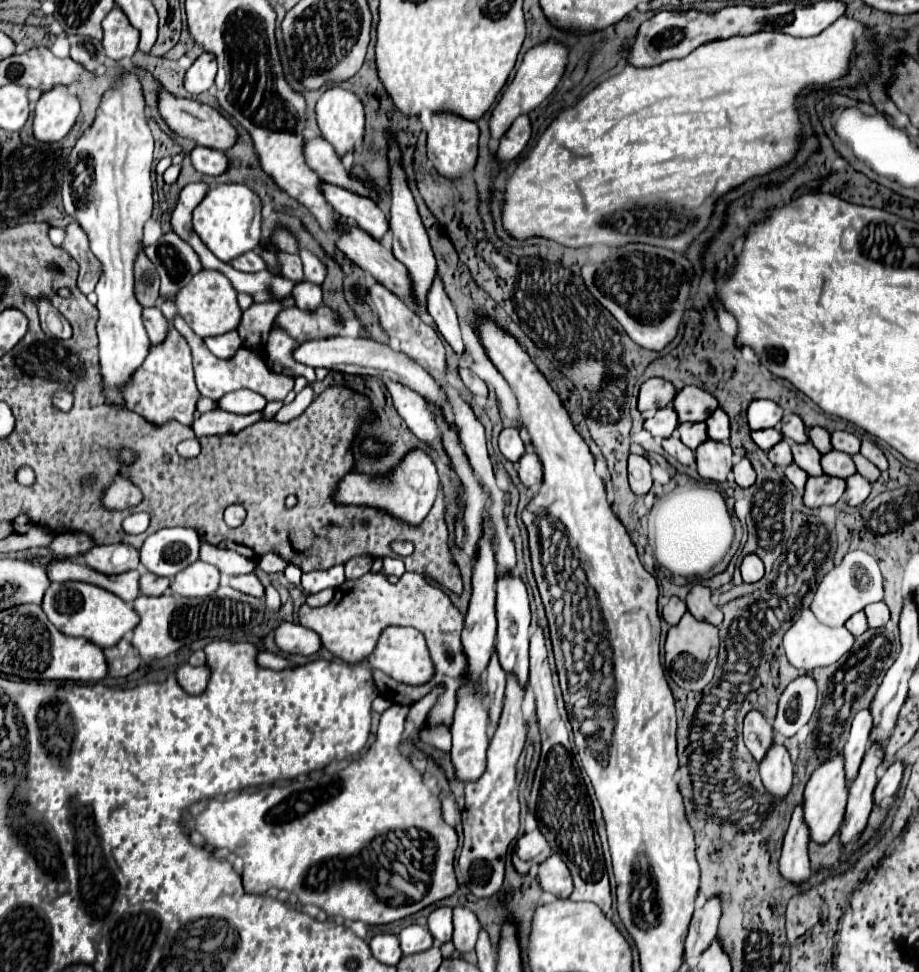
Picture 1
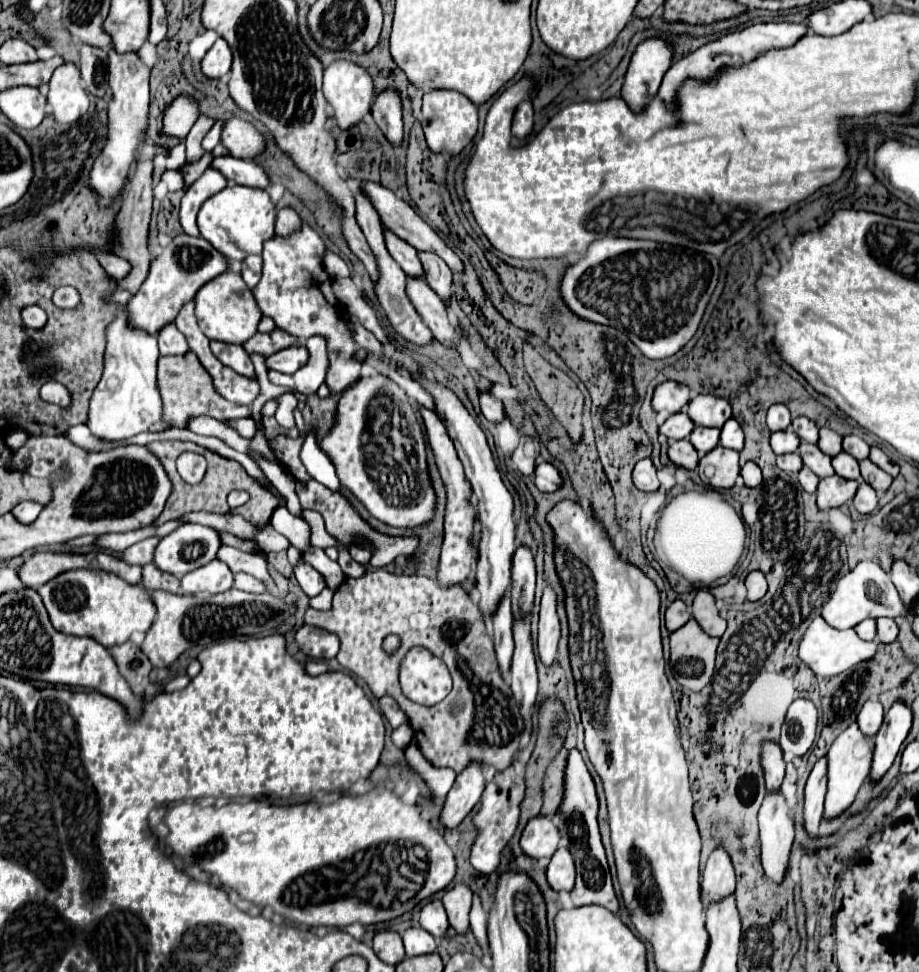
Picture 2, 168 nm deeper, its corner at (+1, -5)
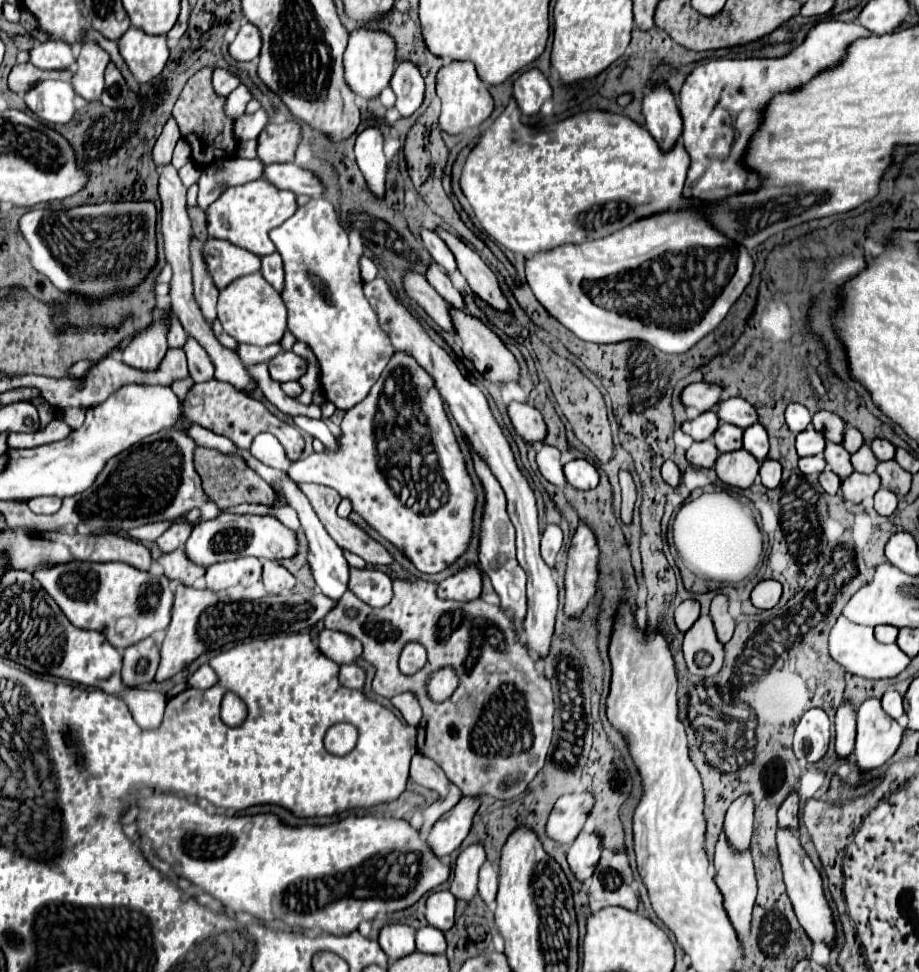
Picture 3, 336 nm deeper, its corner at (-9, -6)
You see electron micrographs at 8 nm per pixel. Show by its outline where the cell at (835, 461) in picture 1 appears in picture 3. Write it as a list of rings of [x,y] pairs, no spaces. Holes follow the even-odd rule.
[[[863,445],[863,447],[851,457],[851,463],[853,463],[855,471],[859,471],[859,473],[873,473],[879,461],[877,461],[877,457],[873,455],[871,447],[869,447],[869,445],[867,445],[867,447]]]

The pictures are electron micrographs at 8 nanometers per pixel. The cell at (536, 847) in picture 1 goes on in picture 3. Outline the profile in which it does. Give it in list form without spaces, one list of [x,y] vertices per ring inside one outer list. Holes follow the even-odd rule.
[[[587,791],[559,797],[547,823],[549,837],[559,841],[563,847],[567,847],[571,841],[577,839],[593,805],[595,805],[595,797]]]

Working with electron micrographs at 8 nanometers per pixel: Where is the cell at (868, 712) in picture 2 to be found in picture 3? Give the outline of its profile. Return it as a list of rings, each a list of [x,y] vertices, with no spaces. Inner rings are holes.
[[[893,687],[885,691],[885,695],[881,697],[881,703],[883,703],[883,709],[893,717],[893,719],[899,719],[903,715],[903,695],[899,695]]]

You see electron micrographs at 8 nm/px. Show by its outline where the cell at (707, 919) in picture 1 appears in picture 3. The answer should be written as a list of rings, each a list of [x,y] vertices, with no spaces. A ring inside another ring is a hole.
[[[743,793],[737,797],[725,815],[725,831],[729,831],[729,839],[733,839],[733,847],[747,847],[751,843],[753,833],[753,797]]]

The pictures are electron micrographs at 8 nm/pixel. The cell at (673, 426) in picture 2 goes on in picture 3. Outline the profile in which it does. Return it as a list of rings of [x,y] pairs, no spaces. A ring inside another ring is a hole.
[[[707,411],[707,413],[701,413],[697,419],[693,421],[685,421],[681,425],[681,429],[691,435],[695,441],[705,441],[709,437],[713,437],[713,433],[717,431],[719,427],[719,417],[715,411]]]

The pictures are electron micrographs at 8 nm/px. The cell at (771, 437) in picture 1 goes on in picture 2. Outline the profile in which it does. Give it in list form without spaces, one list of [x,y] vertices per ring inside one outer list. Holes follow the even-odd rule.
[[[781,430],[781,432],[773,432],[769,438],[771,450],[775,454],[787,454],[787,452],[795,452],[799,446],[799,438],[791,432],[791,430]]]

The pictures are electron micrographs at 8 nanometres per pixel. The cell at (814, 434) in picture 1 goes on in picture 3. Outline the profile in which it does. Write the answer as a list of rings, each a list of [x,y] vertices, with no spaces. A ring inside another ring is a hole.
[[[847,427],[847,429],[845,429],[843,445],[845,445],[845,449],[847,449],[847,451],[857,453],[857,451],[859,451],[859,447],[863,445],[863,435],[861,435],[861,431],[859,431],[859,429],[855,429],[855,427]]]

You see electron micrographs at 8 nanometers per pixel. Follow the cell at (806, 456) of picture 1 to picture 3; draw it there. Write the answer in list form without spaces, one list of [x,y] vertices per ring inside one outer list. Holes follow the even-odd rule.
[[[827,443],[825,447],[825,461],[833,473],[837,473],[841,479],[849,477],[853,473],[851,465],[851,455],[843,445],[837,443]]]

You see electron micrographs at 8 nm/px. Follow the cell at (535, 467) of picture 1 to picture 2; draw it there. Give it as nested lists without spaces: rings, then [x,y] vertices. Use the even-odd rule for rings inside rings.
[[[537,462],[533,482],[541,492],[555,492],[561,486],[561,476],[553,464]]]

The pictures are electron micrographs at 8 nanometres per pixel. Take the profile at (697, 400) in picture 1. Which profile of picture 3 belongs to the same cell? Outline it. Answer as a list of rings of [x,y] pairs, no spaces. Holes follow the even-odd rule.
[[[725,399],[719,403],[719,409],[717,409],[717,415],[721,421],[727,421],[735,427],[741,427],[741,429],[747,429],[751,427],[753,423],[757,423],[757,411],[755,407],[745,401],[745,399]]]

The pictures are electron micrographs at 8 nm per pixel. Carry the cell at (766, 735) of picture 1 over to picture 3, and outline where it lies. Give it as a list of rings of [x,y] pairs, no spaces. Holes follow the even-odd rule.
[[[793,793],[785,799],[785,803],[779,809],[779,827],[781,829],[791,829],[797,831],[799,829],[799,795]]]

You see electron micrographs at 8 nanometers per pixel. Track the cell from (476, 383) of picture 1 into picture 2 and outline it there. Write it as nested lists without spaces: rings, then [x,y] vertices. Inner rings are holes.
[[[479,392],[479,404],[481,404],[481,412],[487,420],[491,422],[501,422],[505,418],[503,412],[503,402],[497,400],[491,392]]]

